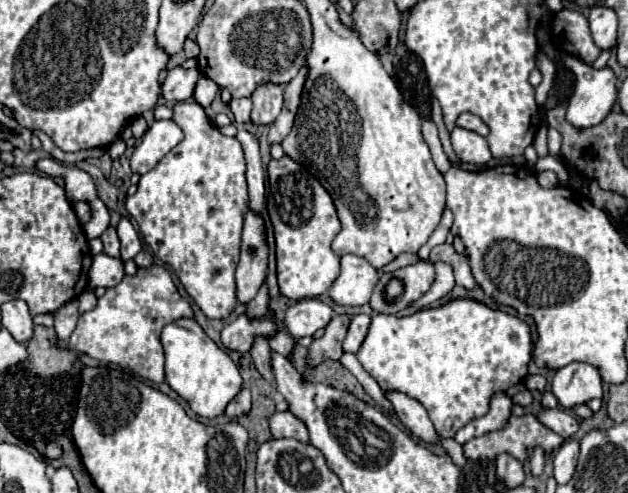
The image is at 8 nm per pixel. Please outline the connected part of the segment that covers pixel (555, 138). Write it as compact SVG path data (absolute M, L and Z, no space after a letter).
M550 129L550 131L548 131L548 151L550 151L550 155L554 155L558 161L562 161L560 145L562 145L562 135L560 135L556 129Z

